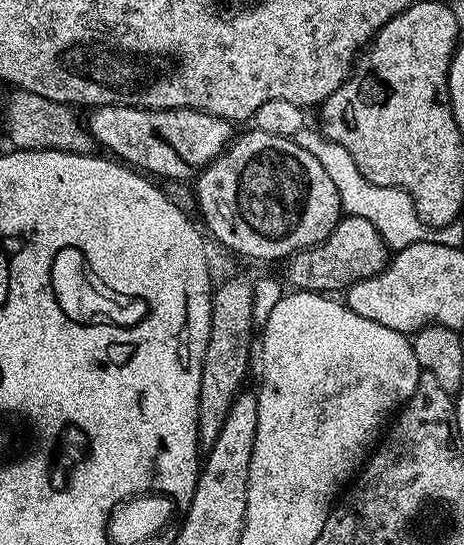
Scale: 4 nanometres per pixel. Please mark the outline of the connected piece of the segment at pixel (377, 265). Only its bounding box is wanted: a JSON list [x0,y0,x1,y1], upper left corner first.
[287,215,390,293]

